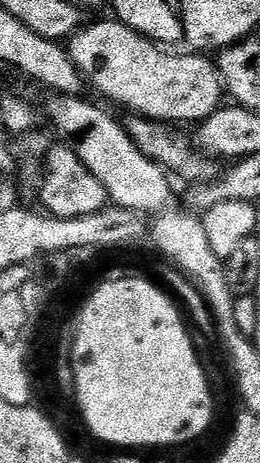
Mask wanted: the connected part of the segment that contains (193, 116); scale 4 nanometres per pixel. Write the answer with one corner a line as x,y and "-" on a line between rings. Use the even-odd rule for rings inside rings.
112,21
113,23
93,23
81,28
72,39
68,40
67,50
69,56
72,57
74,65
80,70
81,74
90,88
94,87
101,95
106,95
113,103
118,103
121,107
126,107
129,113
142,119
155,119
158,123
166,125
181,125
177,123
194,123
194,125
200,124
209,115
214,115
217,112
217,108
222,106
223,103
223,80
221,78
220,71
217,70
217,64
212,58
206,57
201,53
185,53
189,55
168,55
166,48
160,43
154,43
152,39
146,37
146,35
140,35
135,29
128,27
126,23
120,21

